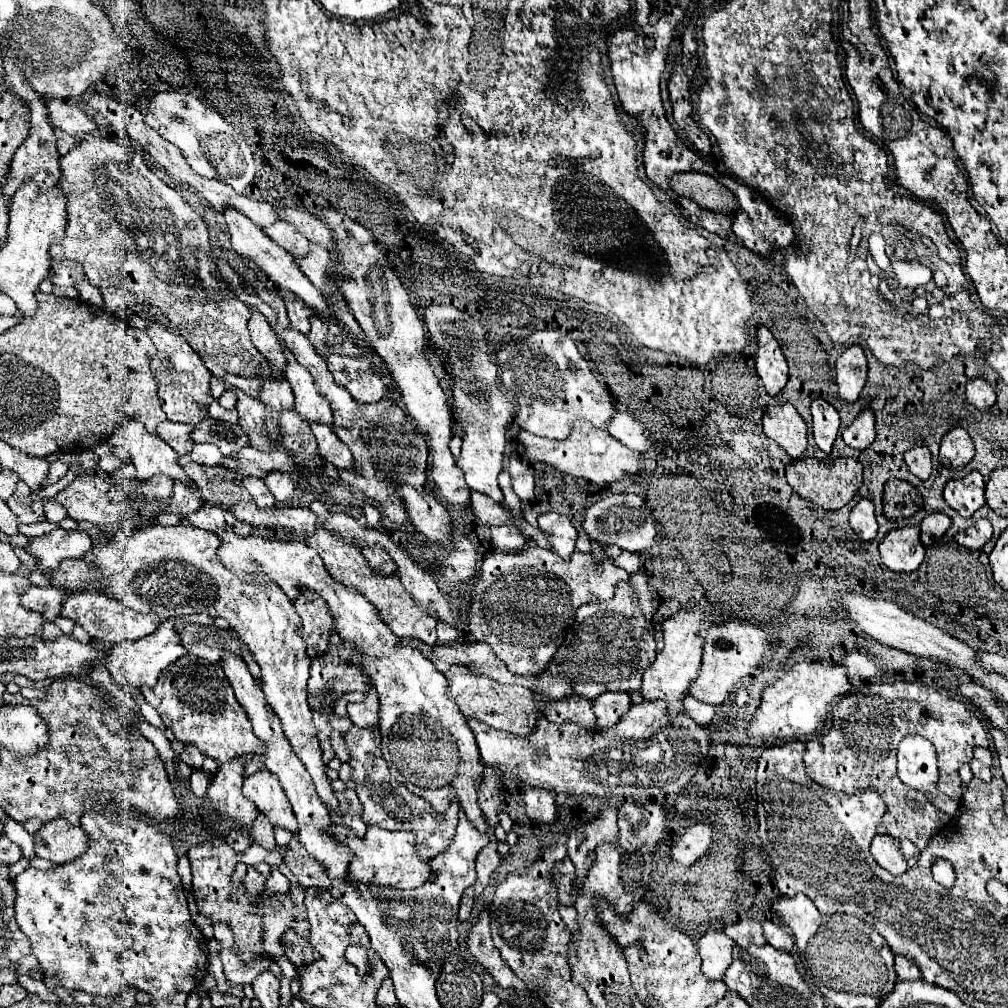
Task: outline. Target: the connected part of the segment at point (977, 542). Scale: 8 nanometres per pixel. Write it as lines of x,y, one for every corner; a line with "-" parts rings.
980,518
974,526
962,530
956,534
956,542
964,548
970,548
970,550
980,550
988,540
992,538
992,526
986,518

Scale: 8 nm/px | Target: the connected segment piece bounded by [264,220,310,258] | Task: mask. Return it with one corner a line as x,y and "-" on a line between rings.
278,220
278,222
274,222
272,226
266,226
264,232
266,232
278,246
282,246
288,254
292,254
294,258
300,258
302,254
306,254
308,246
310,246
310,242
308,242
292,224
288,224
288,222
284,222
284,220

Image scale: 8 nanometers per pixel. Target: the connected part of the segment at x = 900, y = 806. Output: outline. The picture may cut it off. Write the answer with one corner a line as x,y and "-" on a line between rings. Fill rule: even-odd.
804,754
805,771
816,784
828,790
842,790
854,794
858,790
878,790
886,802
886,814
880,820
878,834
892,836
898,840
910,840
919,850
927,846
934,832
940,830
940,812
928,802
928,798
904,786
896,776
896,754
-
926,818
926,820
924,820
-
928,822
928,837
920,836
918,828
924,828

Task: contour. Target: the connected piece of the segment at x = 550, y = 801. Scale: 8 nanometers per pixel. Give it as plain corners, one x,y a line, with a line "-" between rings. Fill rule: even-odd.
528,786
524,792
526,800
526,812
528,818
532,818
538,824
552,824
556,820
556,800
554,792
544,788
532,788

